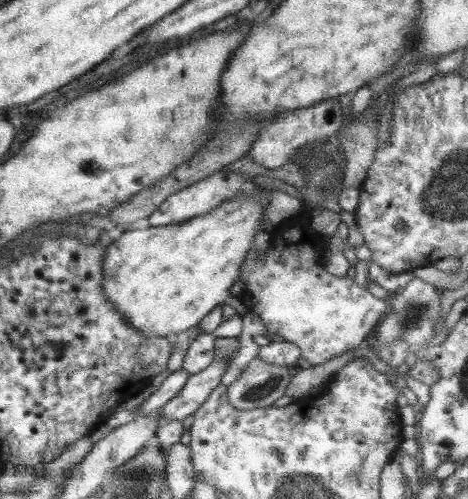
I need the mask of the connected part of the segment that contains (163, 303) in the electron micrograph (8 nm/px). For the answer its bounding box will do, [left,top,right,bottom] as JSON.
[102,188,271,338]

